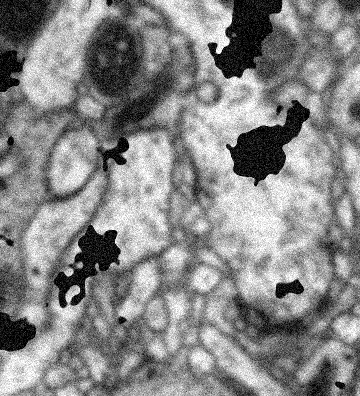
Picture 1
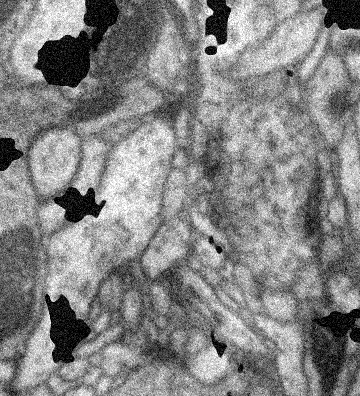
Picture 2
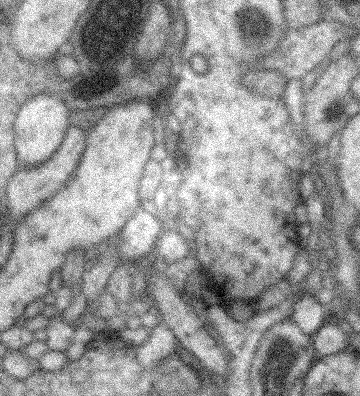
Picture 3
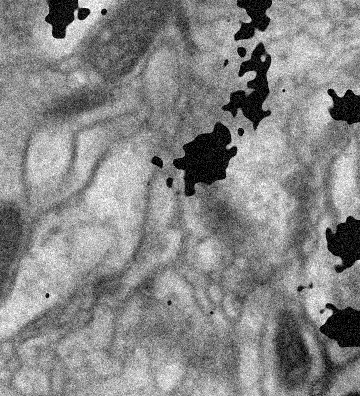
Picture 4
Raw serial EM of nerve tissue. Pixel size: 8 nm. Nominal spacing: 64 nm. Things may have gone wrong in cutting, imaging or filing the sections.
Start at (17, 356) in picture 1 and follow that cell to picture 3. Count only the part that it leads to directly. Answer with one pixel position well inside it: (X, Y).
(104, 195)

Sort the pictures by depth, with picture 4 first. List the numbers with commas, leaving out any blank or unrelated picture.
4, 2, 3, 1

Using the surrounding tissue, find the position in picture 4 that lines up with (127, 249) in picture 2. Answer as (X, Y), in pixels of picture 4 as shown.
(109, 255)

